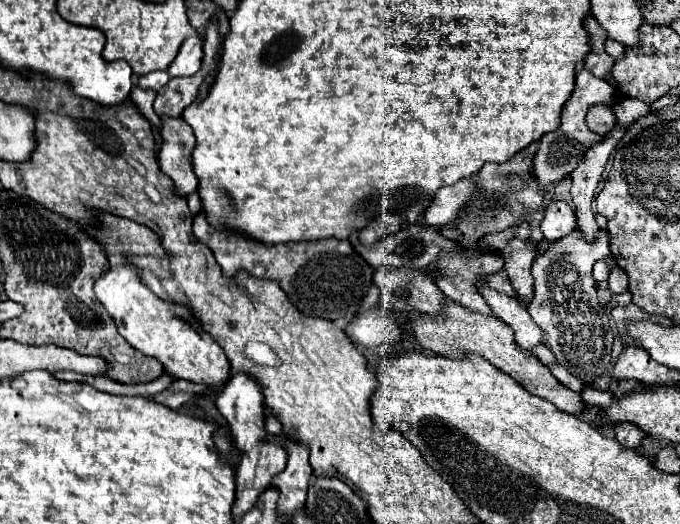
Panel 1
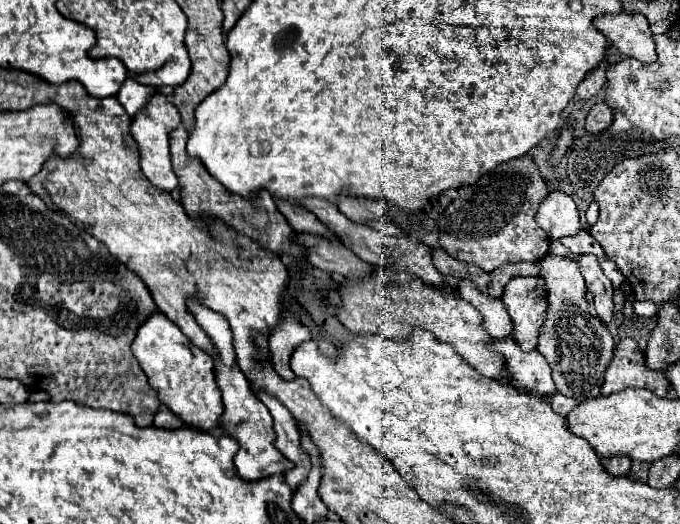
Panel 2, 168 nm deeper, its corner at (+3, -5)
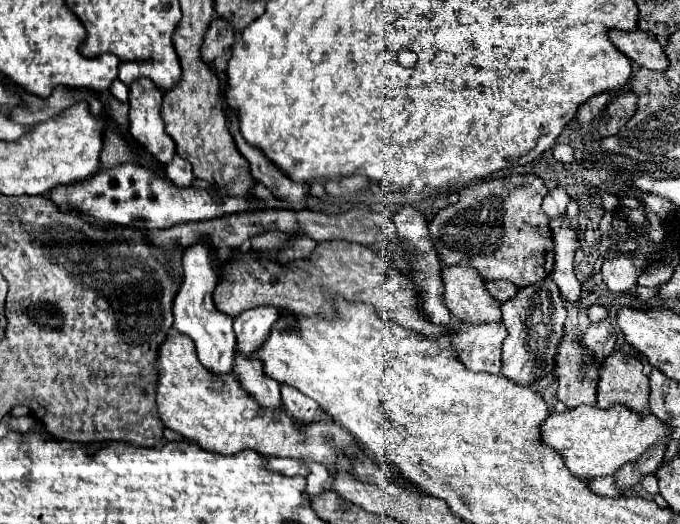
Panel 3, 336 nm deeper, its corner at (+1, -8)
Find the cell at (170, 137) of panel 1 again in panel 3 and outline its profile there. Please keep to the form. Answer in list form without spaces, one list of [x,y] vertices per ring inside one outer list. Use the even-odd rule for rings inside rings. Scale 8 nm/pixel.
[[[137,77],[129,85],[129,129],[133,139],[161,163],[175,157],[175,141],[165,133],[161,119],[161,91],[147,77]]]

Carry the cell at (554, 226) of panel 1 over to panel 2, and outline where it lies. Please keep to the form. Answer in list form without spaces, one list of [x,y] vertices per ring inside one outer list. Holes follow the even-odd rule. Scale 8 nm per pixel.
[[[551,192],[539,206],[539,214],[535,216],[535,220],[551,240],[575,236],[585,228],[579,220],[579,210],[573,198],[563,192]]]

